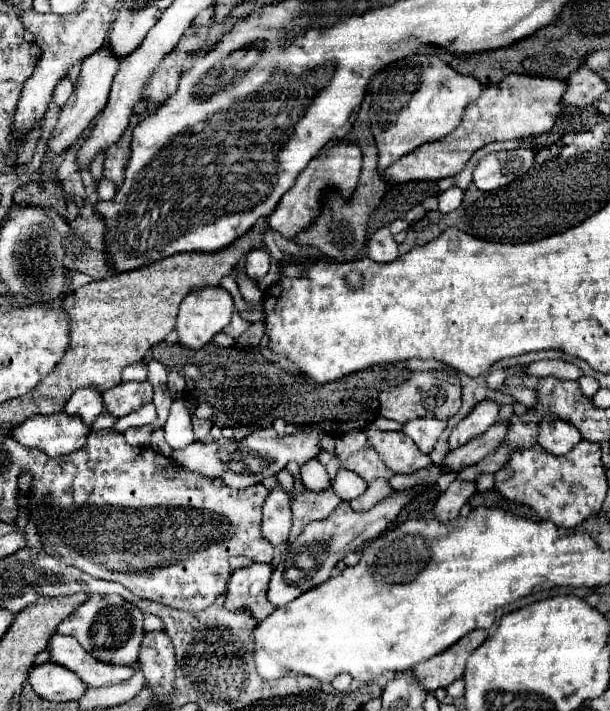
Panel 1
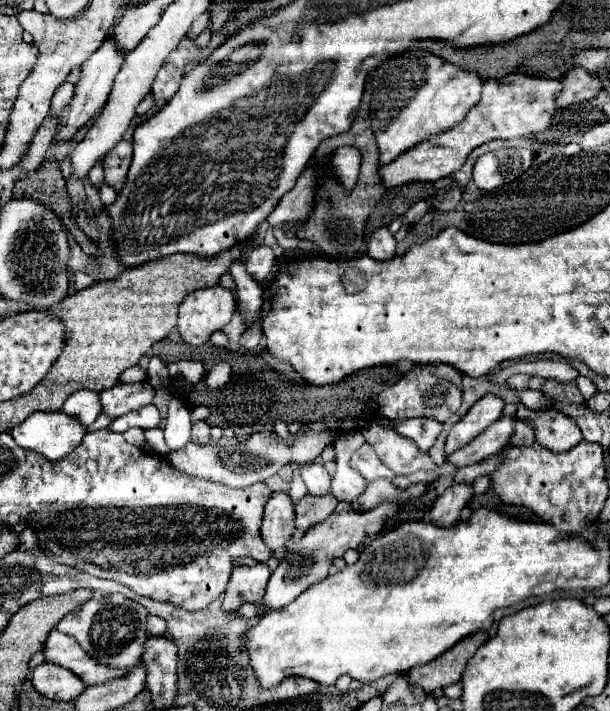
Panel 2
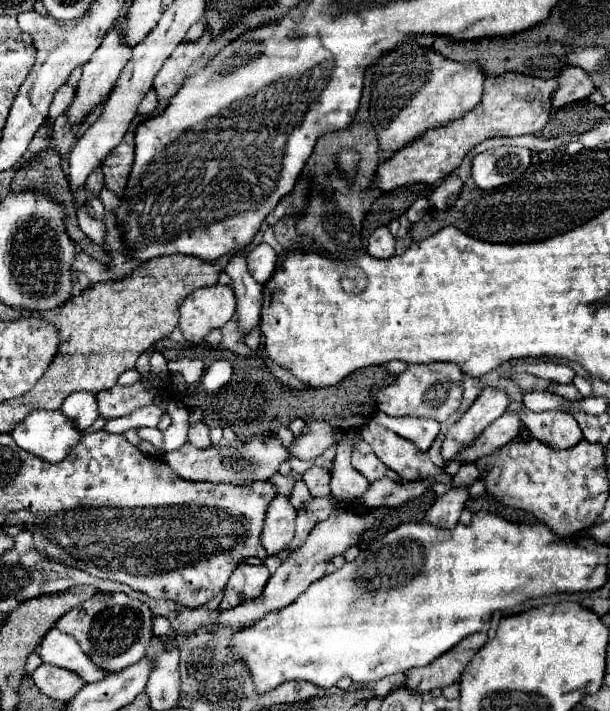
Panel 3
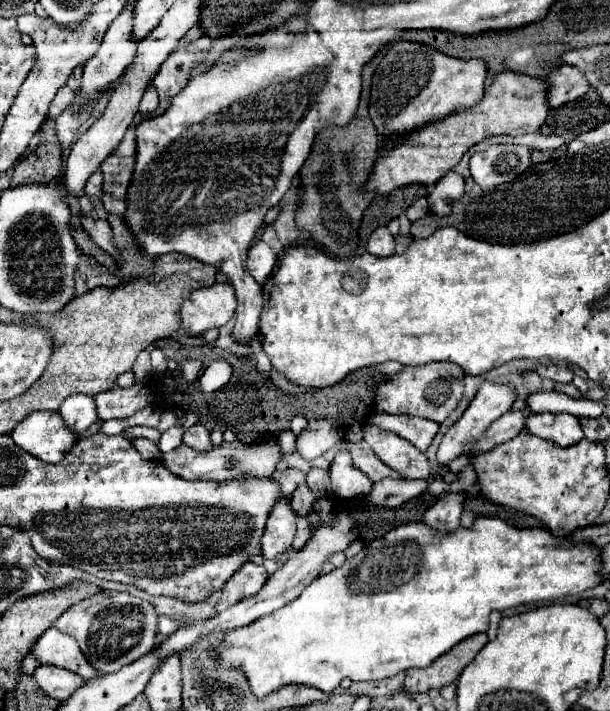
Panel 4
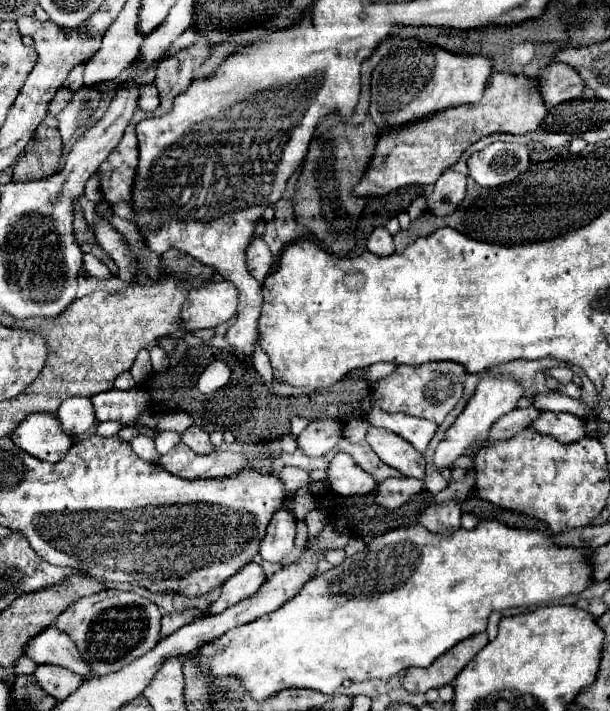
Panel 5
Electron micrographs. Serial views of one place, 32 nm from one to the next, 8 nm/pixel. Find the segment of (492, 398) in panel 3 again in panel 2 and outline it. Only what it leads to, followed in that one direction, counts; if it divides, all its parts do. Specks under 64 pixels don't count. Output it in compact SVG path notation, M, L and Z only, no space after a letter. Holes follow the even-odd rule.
M484 394L468 412L462 420L458 420L458 424L454 424L448 432L446 444L444 444L444 454L450 456L452 452L464 448L468 442L472 442L478 434L482 434L486 430L486 426L490 426L496 418L502 416L506 402L502 396L496 394Z

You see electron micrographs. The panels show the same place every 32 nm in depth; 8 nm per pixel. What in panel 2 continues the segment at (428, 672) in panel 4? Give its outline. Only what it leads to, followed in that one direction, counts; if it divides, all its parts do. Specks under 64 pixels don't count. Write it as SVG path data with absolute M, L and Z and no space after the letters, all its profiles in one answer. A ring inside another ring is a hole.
M476 632L460 640L456 646L452 646L452 650L446 650L446 654L440 654L440 658L428 662L428 666L416 666L416 670L410 670L408 672L410 684L422 688L424 692L432 692L436 688L446 688L454 682L460 682L468 658L486 640L488 640L486 632Z

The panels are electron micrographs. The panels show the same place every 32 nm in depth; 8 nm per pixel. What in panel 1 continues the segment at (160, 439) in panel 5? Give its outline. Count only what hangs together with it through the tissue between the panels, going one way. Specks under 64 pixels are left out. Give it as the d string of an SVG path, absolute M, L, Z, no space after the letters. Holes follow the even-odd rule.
M174 398L172 406L170 406L170 416L164 424L164 432L166 432L166 442L174 450L180 450L194 440L192 418L190 418L190 412L184 406L182 398Z

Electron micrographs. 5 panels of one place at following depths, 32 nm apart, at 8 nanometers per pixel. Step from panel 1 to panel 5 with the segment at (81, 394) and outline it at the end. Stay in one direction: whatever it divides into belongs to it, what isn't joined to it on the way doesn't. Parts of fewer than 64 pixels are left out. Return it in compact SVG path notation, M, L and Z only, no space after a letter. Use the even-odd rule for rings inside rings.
M68 398L60 404L56 412L60 428L72 440L80 440L94 424L96 416L92 414L92 402L88 398Z

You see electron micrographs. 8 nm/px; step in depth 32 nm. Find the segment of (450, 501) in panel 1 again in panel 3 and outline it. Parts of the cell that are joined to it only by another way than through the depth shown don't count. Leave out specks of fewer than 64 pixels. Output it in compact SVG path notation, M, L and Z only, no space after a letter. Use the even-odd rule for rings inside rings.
M450 488L440 496L428 510L426 520L436 528L456 528L460 522L460 512L468 500L468 488Z

